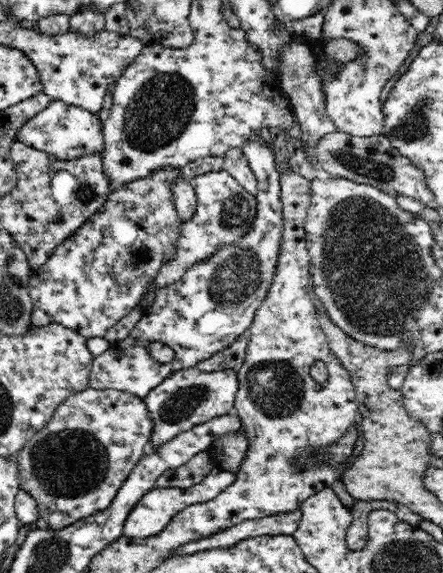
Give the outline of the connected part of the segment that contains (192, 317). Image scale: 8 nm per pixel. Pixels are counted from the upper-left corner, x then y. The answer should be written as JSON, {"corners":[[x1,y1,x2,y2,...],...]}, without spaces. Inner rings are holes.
{"corners":[[258,141,241,147,250,170,257,180,257,217,252,228,234,244,222,244,212,256,192,266,179,282,162,287,153,302,142,310,142,318,128,336,115,341,92,364,88,386,130,391,145,397,171,372,196,368,198,362,212,358,225,350,246,329,250,328,255,312,268,296,275,280,280,251,283,249,284,219,280,202,279,172,270,147],[150,342,163,342,172,347,176,356,172,362,161,364,148,353]]}

